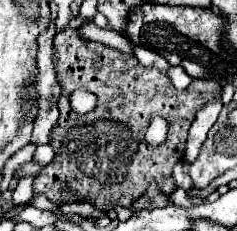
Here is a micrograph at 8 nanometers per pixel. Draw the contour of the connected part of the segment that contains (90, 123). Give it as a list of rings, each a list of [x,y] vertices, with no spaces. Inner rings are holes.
[[[73,28],[57,34],[53,40],[53,46],[55,46],[57,80],[61,82],[61,88],[63,88],[59,104],[57,104],[59,120],[53,126],[51,140],[49,140],[49,144],[55,150],[55,160],[39,172],[39,176],[33,182],[33,192],[45,194],[57,206],[75,202],[75,200],[89,200],[99,210],[109,210],[109,208],[113,208],[113,204],[131,206],[139,196],[145,194],[145,190],[149,188],[149,184],[153,180],[159,184],[161,192],[165,192],[165,194],[175,192],[177,186],[171,176],[171,170],[185,156],[187,132],[189,132],[191,122],[195,120],[197,110],[219,94],[219,90],[221,90],[219,82],[193,80],[185,90],[177,90],[159,68],[147,68],[135,56],[123,54],[101,42],[81,40]],[[77,88],[89,90],[89,92],[97,94],[97,98],[99,98],[97,108],[93,112],[89,112],[87,116],[77,116],[69,108],[69,94],[75,92]],[[153,114],[161,114],[169,122],[167,142],[163,142],[161,146],[147,146],[147,142],[145,142],[145,130],[149,128],[149,120]]]

